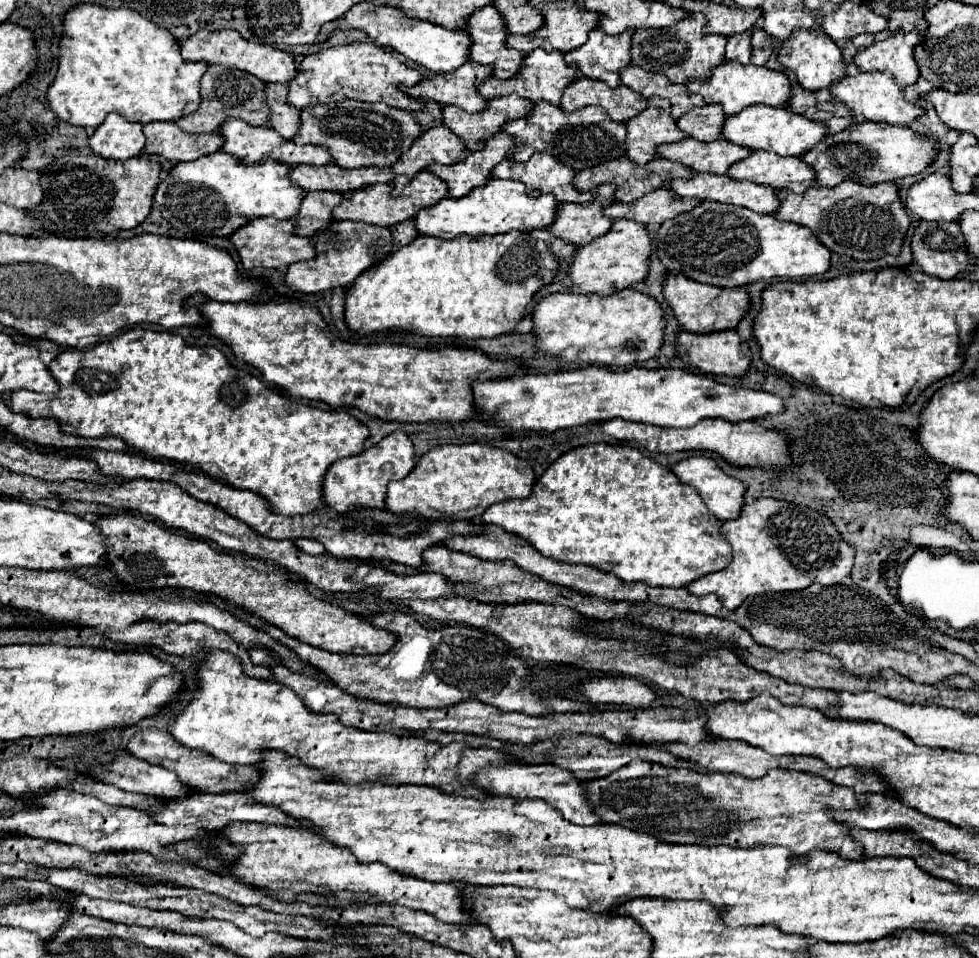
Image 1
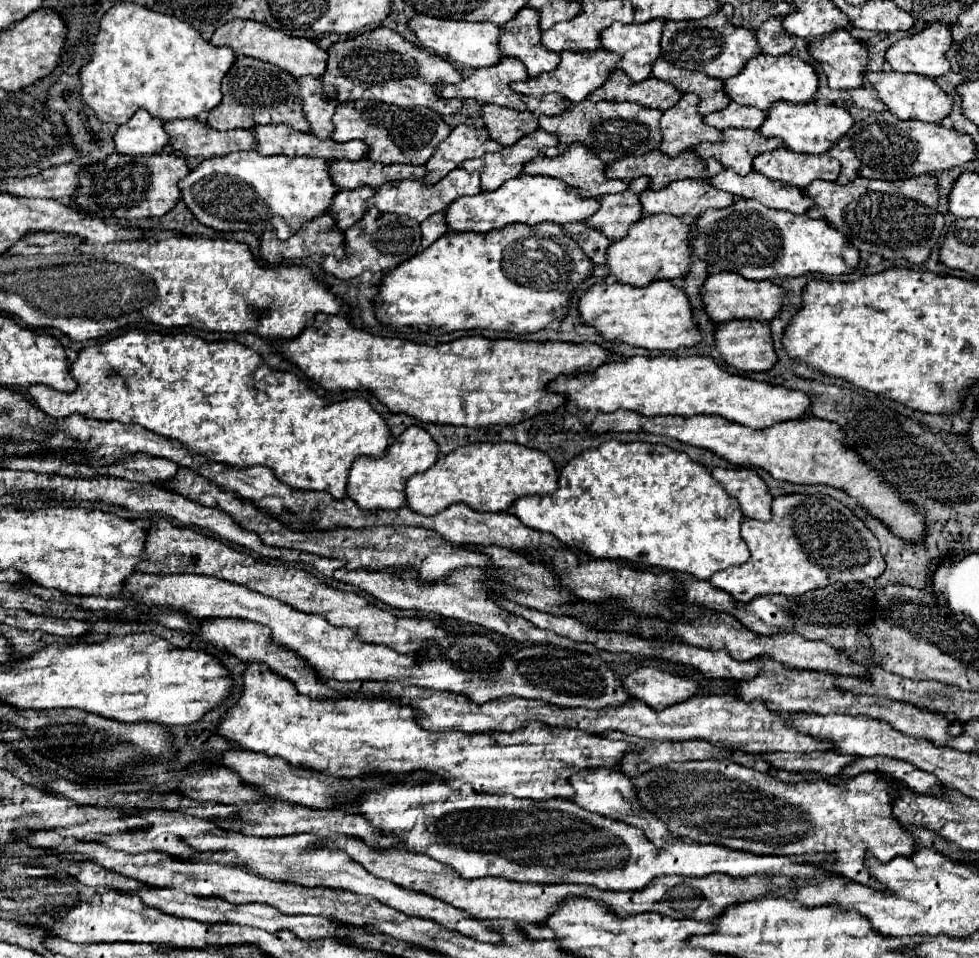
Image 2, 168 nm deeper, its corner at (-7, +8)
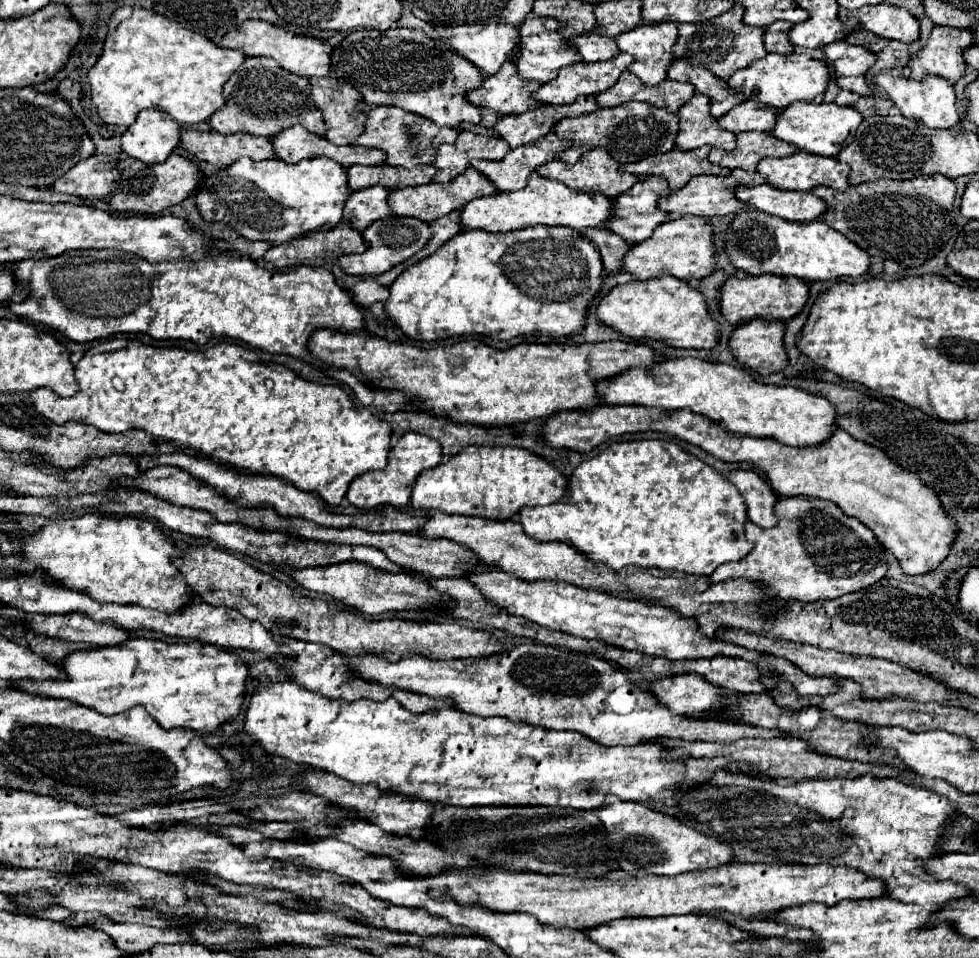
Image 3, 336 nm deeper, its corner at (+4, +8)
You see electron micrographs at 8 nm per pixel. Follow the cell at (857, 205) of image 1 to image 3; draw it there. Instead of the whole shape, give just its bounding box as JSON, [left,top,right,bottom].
[812,176,960,266]

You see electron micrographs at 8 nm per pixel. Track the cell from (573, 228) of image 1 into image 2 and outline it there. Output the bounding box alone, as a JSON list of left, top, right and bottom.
[587,176,649,240]

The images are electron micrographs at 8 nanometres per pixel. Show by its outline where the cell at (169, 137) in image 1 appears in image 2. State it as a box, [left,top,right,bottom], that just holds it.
[165,120,257,158]

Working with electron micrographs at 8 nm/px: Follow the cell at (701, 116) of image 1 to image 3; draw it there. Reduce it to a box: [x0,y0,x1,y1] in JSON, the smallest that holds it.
[718,100,778,134]

